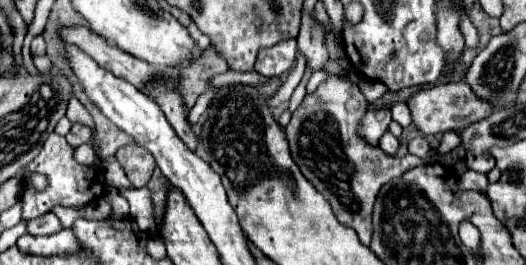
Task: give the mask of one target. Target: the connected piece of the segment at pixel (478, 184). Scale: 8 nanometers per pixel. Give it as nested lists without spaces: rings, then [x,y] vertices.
[[[465,171],[463,175],[459,175],[459,187],[461,187],[461,191],[481,191],[481,193],[485,193],[485,187],[489,187],[489,181],[481,173]]]

